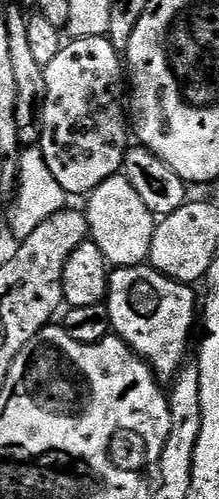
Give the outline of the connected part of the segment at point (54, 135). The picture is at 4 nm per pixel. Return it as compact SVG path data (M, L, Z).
M109 36L76 37L67 40L60 55L56 55L56 59L52 59L52 63L44 68L46 105L58 105L58 126L55 129L47 128L44 133L46 162L58 176L60 187L64 187L66 194L89 195L96 187L100 187L100 183L104 183L104 179L122 173L122 161L132 141L132 133L128 128L128 77L124 72L123 54L110 42Z

